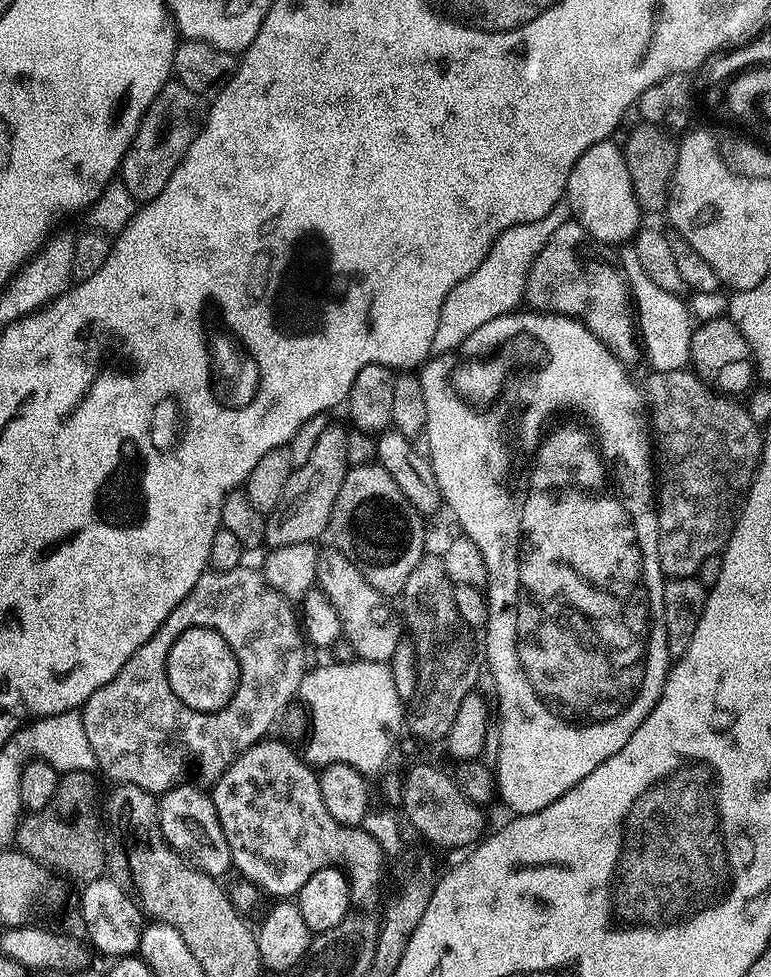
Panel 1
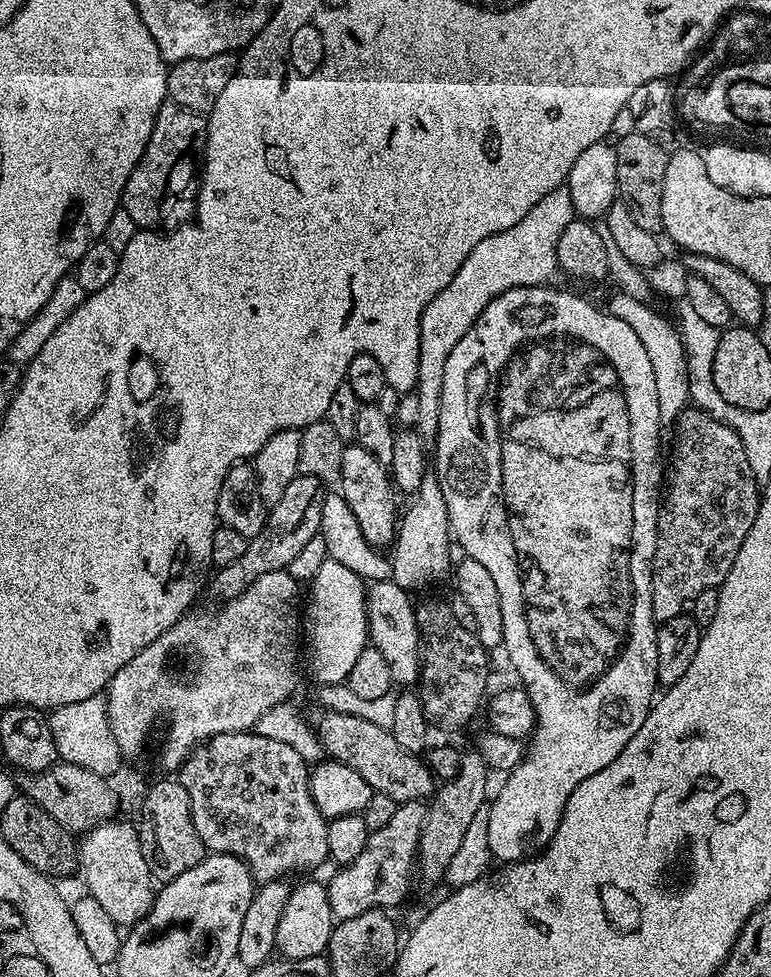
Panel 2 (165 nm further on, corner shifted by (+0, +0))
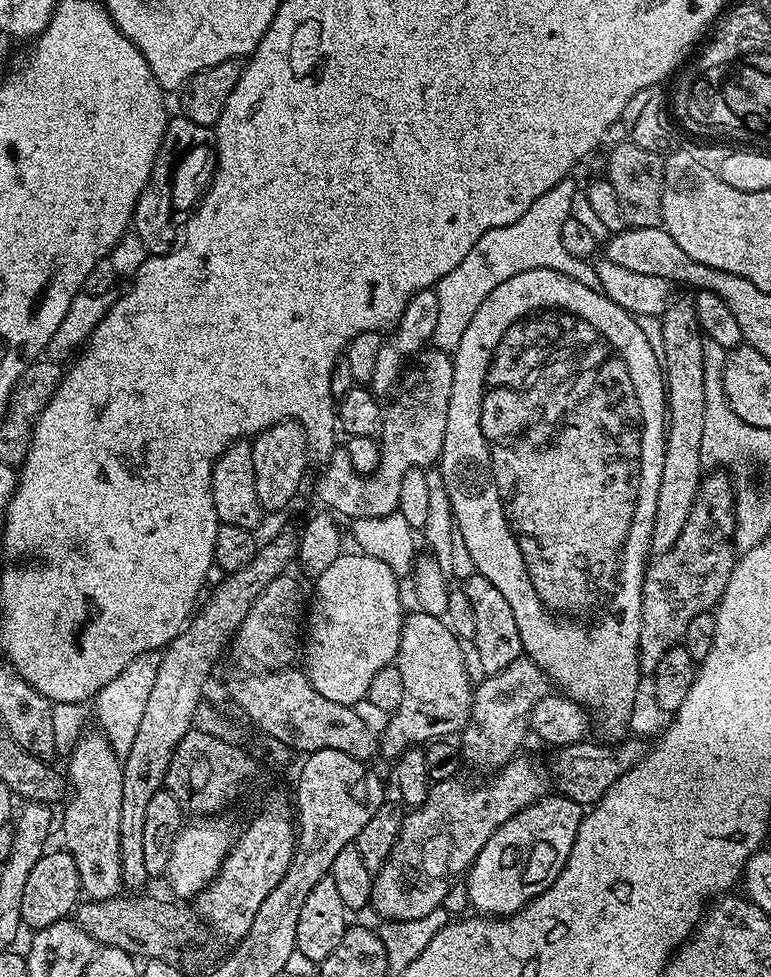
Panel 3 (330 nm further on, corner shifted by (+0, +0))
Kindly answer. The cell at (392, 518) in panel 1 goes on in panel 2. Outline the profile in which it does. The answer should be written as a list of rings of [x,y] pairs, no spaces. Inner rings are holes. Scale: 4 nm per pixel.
[[[355,442],[349,443],[342,454],[338,491],[358,518],[358,525],[365,535],[366,542],[377,550],[387,549],[395,541],[398,527],[397,493],[394,491],[389,469],[380,464],[378,458],[370,454],[370,450],[361,448]]]

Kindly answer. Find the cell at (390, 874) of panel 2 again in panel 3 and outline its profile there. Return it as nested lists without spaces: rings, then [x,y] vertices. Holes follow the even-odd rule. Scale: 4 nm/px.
[[[524,754],[517,755],[501,768],[495,769],[494,774],[485,776],[488,776],[485,780],[476,780],[473,784],[468,780],[460,780],[461,778],[435,781],[428,792],[428,800],[413,807],[405,815],[394,850],[386,858],[379,872],[372,877],[371,911],[376,911],[385,921],[397,921],[418,920],[425,918],[426,914],[432,911],[441,909],[443,900],[452,888],[452,879],[460,875],[463,877],[471,869],[482,846],[486,846],[494,830],[498,830],[498,826],[514,818],[514,814],[530,806],[546,792],[543,774],[536,769],[535,762],[527,760]]]

